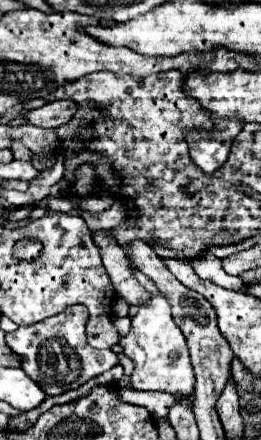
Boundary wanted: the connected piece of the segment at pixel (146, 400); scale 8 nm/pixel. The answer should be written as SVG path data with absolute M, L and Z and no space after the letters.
M132 388L120 390L120 398L124 402L144 406L150 414L156 414L156 416L166 416L168 410L170 410L170 406L172 406L172 402L178 400L172 394L162 394L162 392L136 392Z

